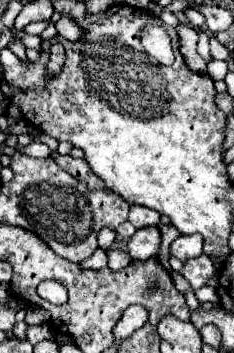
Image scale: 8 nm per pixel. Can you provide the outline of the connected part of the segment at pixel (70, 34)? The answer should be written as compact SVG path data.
M60 18L56 22L56 30L60 36L64 36L68 42L76 42L80 36L84 36L84 30L70 18Z

